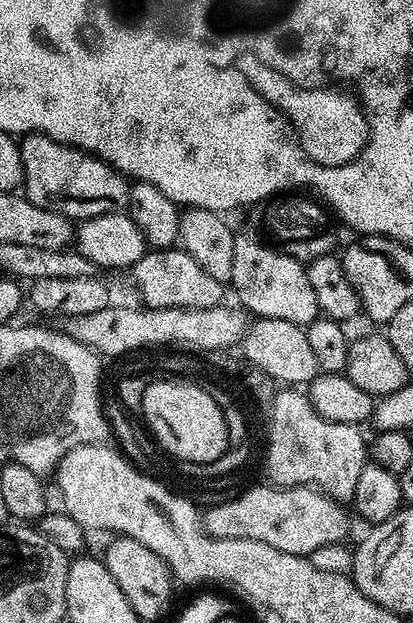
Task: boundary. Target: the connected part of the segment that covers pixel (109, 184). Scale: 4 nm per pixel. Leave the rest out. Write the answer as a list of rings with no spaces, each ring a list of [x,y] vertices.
[[[26,134],[19,139],[20,159],[24,162],[22,194],[38,208],[57,210],[73,220],[115,214],[128,205],[128,187],[124,175],[93,154],[67,146],[45,134]]]

